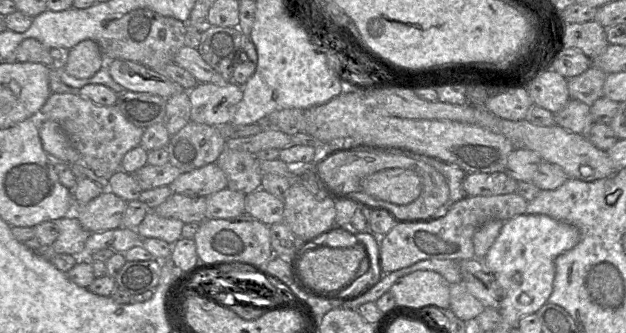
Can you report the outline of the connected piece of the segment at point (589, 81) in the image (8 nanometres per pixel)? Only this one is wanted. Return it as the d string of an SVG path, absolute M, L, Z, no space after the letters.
M591 66L578 76L567 79L570 99L580 100L591 106L603 96L603 86L607 74L596 66Z

